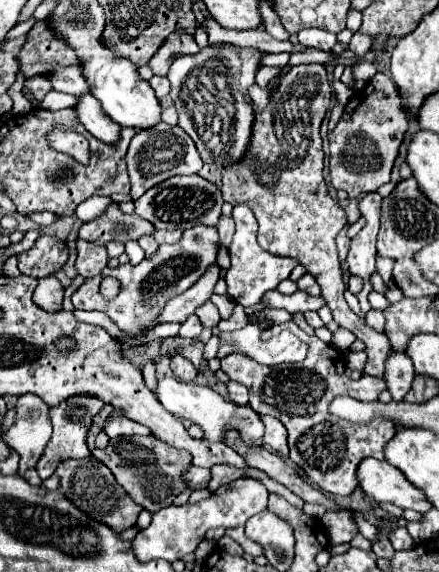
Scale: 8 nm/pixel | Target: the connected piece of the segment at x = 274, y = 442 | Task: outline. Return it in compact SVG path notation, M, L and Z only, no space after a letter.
M261 417L261 421L265 423L265 435L263 435L263 443L265 447L273 449L275 453L289 457L289 447L287 447L287 429L283 427L283 423L275 417Z

